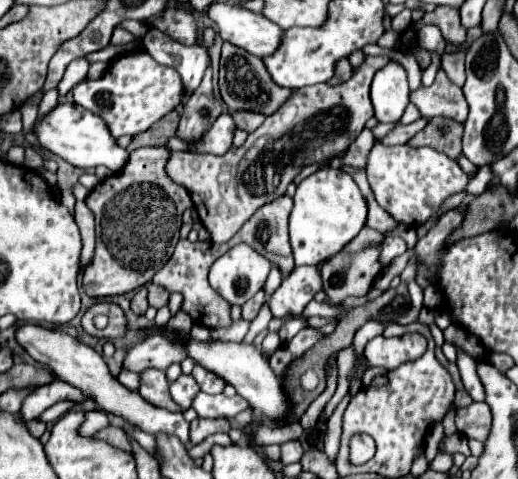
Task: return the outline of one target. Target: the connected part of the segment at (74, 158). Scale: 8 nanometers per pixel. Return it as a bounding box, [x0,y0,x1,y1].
[34,103,130,171]

